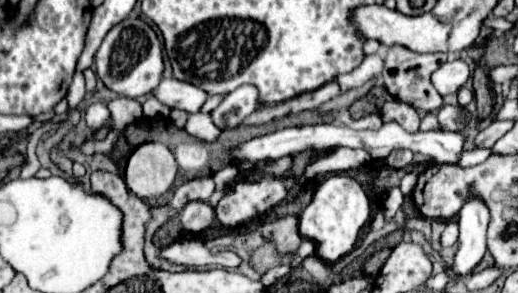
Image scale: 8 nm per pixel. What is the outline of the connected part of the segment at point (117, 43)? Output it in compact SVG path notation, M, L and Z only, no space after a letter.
M128 17L122 23L114 25L104 37L96 53L96 73L100 81L118 95L124 97L142 97L150 95L152 89L160 83L164 71L162 47L154 29L138 17Z

